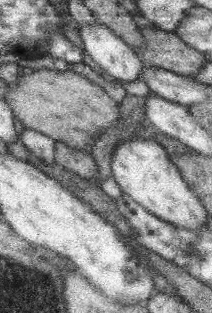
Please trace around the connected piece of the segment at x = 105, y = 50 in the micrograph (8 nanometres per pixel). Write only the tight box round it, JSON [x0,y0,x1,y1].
[79,22,148,82]

